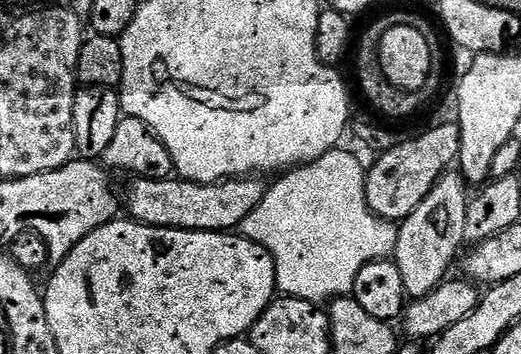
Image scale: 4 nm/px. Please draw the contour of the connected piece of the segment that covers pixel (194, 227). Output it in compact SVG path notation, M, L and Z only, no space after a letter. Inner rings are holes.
M173 177L170 179L133 178L126 195L126 211L137 223L151 227L169 227L187 231L231 232L239 228L240 222L262 201L266 183L260 177L237 177L223 179L221 183L195 183L189 179Z

